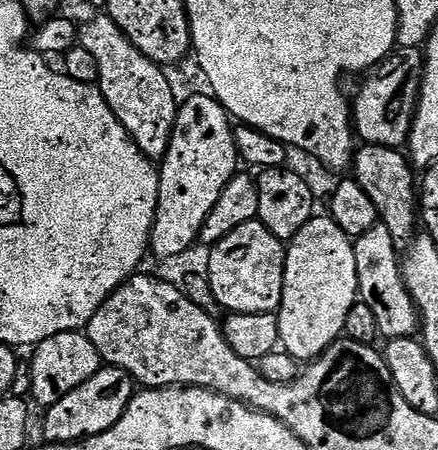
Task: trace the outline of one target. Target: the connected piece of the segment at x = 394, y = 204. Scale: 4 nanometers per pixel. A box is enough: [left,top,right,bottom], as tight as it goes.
[354,145,418,251]

